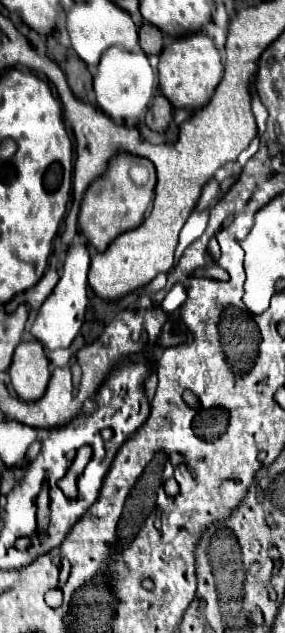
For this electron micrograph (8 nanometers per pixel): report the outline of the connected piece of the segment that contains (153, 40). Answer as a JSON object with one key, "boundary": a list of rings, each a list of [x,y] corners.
{"boundary":[[[149,23],[141,25],[141,29],[139,29],[139,45],[147,55],[159,55],[163,51],[163,43],[165,43],[165,37],[157,27],[153,27]]]}

